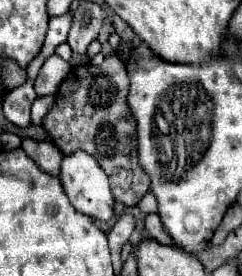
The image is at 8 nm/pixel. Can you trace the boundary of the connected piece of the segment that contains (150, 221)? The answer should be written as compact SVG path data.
M147 214L147 218L145 218L145 230L147 230L149 238L153 238L153 240L157 240L161 244L171 244L173 246L171 238L165 232L165 228L163 228L163 224L161 224L161 220L159 220L157 214Z

